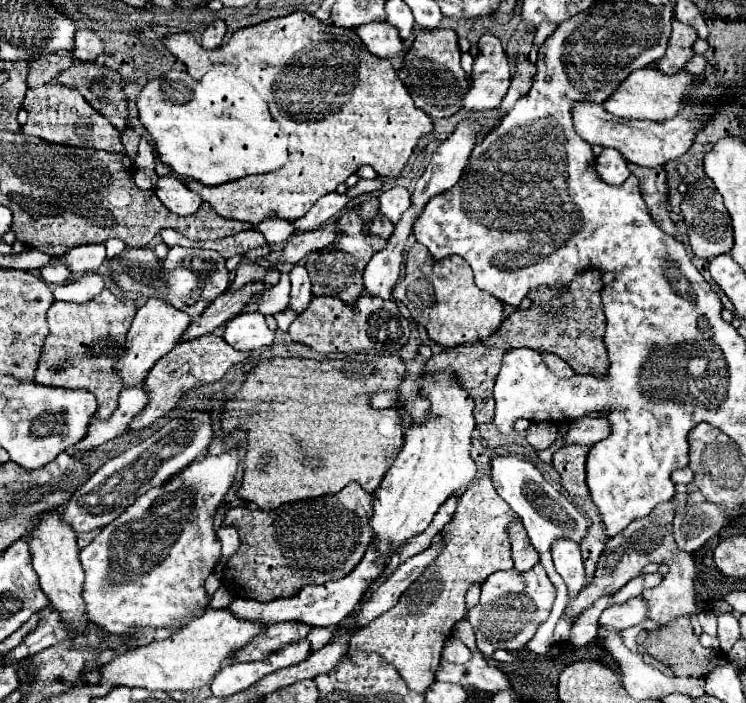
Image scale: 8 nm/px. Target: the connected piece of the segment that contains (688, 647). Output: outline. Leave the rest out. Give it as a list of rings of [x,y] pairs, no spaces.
[[[681,616],[679,620],[659,628],[659,630],[653,630],[647,634],[647,640],[645,640],[645,652],[663,662],[665,666],[669,666],[673,670],[675,676],[697,676],[697,678],[707,678],[709,672],[721,664],[725,660],[725,656],[717,650],[709,650],[709,648],[703,648],[699,644],[699,638],[693,634],[693,628],[691,628],[691,620],[687,620],[685,616]]]

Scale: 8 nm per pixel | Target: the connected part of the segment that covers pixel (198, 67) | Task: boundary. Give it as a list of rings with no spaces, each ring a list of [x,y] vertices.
[[[293,12],[257,26],[239,28],[219,50],[203,50],[191,34],[171,34],[163,42],[169,52],[187,66],[187,72],[193,78],[201,78],[207,70],[211,72],[219,66],[229,66],[237,78],[249,82],[253,90],[267,100],[273,120],[279,122],[281,130],[289,138],[289,164],[275,172],[245,176],[221,186],[205,186],[197,180],[185,180],[185,186],[197,192],[223,218],[259,224],[269,212],[277,212],[285,220],[297,220],[305,216],[321,196],[335,192],[337,184],[345,182],[365,164],[375,168],[379,176],[397,178],[413,154],[419,138],[433,132],[433,120],[423,110],[415,108],[407,88],[397,78],[389,60],[375,58],[371,52],[367,52],[355,30],[323,24],[307,12]]]

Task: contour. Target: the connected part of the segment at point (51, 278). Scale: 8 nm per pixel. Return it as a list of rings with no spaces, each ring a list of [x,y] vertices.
[[[55,260],[53,264],[42,266],[39,270],[47,284],[69,284],[69,280],[73,278],[71,268],[61,260]]]

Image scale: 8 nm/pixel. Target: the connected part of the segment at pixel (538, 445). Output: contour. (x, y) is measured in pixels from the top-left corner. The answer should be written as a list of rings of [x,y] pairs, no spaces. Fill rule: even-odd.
[[[531,424],[527,428],[527,442],[537,450],[547,450],[555,442],[557,428],[555,424]]]

